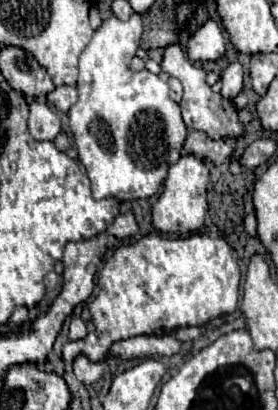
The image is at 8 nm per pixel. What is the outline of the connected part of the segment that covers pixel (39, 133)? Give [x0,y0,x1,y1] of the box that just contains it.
[28,102,60,140]

